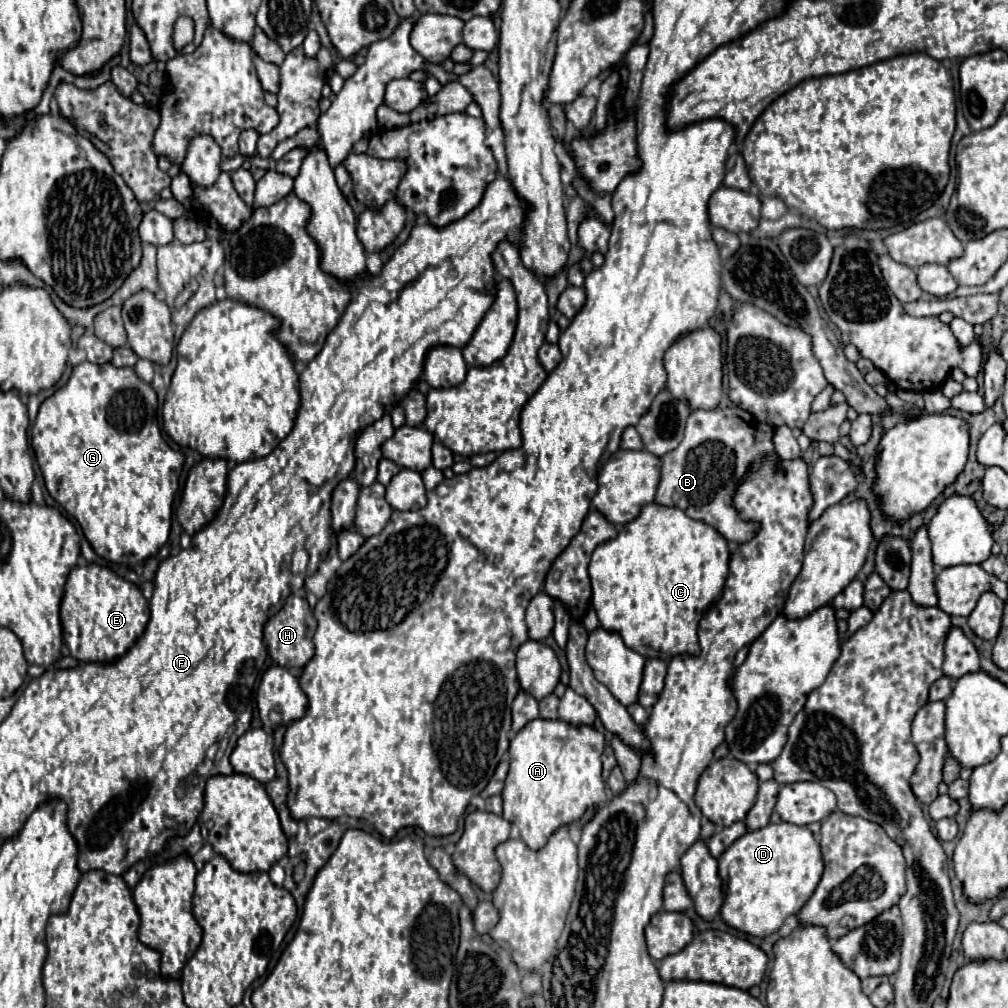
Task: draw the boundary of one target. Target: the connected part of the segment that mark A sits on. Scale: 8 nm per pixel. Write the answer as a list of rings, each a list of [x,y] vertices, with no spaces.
[[[534,718],[510,740],[510,770],[502,790],[502,816],[520,828],[520,838],[530,848],[542,848],[554,828],[578,820],[588,806],[606,802],[600,762],[602,750],[602,732],[594,726],[574,726],[560,718]]]

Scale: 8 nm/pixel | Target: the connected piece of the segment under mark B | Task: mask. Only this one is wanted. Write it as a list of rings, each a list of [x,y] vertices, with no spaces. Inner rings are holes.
[[[738,406],[692,410],[686,422],[684,440],[676,450],[662,456],[662,480],[654,502],[684,510],[690,518],[706,522],[718,530],[728,542],[742,544],[750,540],[750,536],[754,536],[754,524],[738,520],[738,512],[734,512],[730,496],[746,468],[750,468],[750,464],[754,464],[760,456],[774,452],[772,434],[772,426],[758,422]]]

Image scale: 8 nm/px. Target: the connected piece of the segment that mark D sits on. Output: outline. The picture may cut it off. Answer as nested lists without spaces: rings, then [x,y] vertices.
[[[790,822],[746,832],[722,852],[718,864],[720,870],[730,872],[720,908],[722,920],[740,932],[760,938],[778,932],[788,916],[798,914],[818,886],[818,876],[822,876],[820,844],[806,826]]]

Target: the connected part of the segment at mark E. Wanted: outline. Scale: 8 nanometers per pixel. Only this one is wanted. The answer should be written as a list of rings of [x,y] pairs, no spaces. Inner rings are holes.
[[[100,564],[74,566],[64,586],[60,604],[62,638],[68,652],[80,662],[114,662],[142,636],[150,618],[142,590]]]

